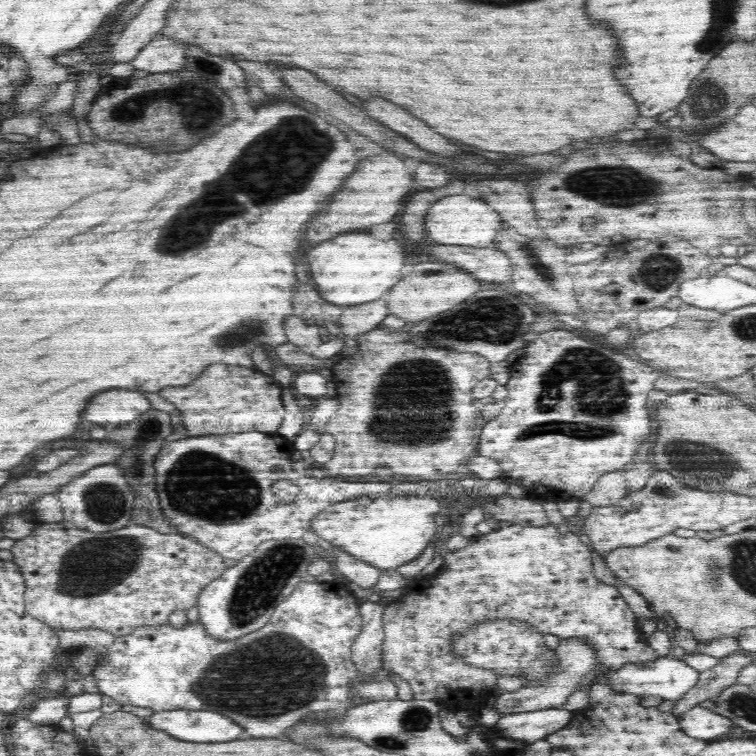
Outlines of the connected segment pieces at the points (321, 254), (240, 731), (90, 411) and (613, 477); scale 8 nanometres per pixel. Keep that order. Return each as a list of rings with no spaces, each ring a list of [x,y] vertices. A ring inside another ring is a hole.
[[[348,232],[348,234],[332,238],[330,242],[322,242],[306,254],[306,260],[310,264],[312,280],[316,284],[316,290],[320,292],[320,296],[339,306],[353,306],[378,300],[384,292],[388,292],[404,276],[404,272],[400,272],[400,270],[407,268],[404,266],[406,254],[404,254],[402,244],[398,244],[396,240],[376,240],[366,232]]]
[[[204,709],[154,711],[148,717],[148,725],[188,742],[228,742],[248,738],[246,730],[228,716]]]
[[[116,388],[96,394],[82,412],[82,418],[94,424],[108,424],[114,428],[131,423],[150,409],[152,406],[140,392]]]
[[[616,470],[616,472],[608,472],[602,474],[594,488],[583,496],[582,500],[589,502],[593,507],[606,507],[618,504],[621,498],[624,498],[629,492],[627,489],[627,480],[624,470]]]

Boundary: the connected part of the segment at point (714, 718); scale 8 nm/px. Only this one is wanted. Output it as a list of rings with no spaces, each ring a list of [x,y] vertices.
[[[694,706],[678,718],[680,718],[682,730],[688,736],[694,736],[694,738],[700,738],[700,740],[724,736],[734,726],[732,720],[716,714],[716,710],[708,710],[708,708],[702,708],[702,706]]]

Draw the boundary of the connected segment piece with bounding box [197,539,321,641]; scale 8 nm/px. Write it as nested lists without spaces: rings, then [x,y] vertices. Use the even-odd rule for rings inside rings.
[[[266,540],[255,552],[237,561],[235,566],[226,567],[222,576],[210,582],[198,593],[199,620],[208,635],[222,640],[236,640],[250,634],[270,622],[273,612],[298,584],[312,578],[307,568],[318,558],[320,550],[304,540]]]

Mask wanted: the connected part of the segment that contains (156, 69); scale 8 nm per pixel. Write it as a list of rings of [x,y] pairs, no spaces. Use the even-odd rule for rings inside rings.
[[[156,36],[153,44],[144,46],[130,62],[138,70],[149,74],[162,74],[182,70],[186,65],[186,46],[174,42],[174,38]]]

